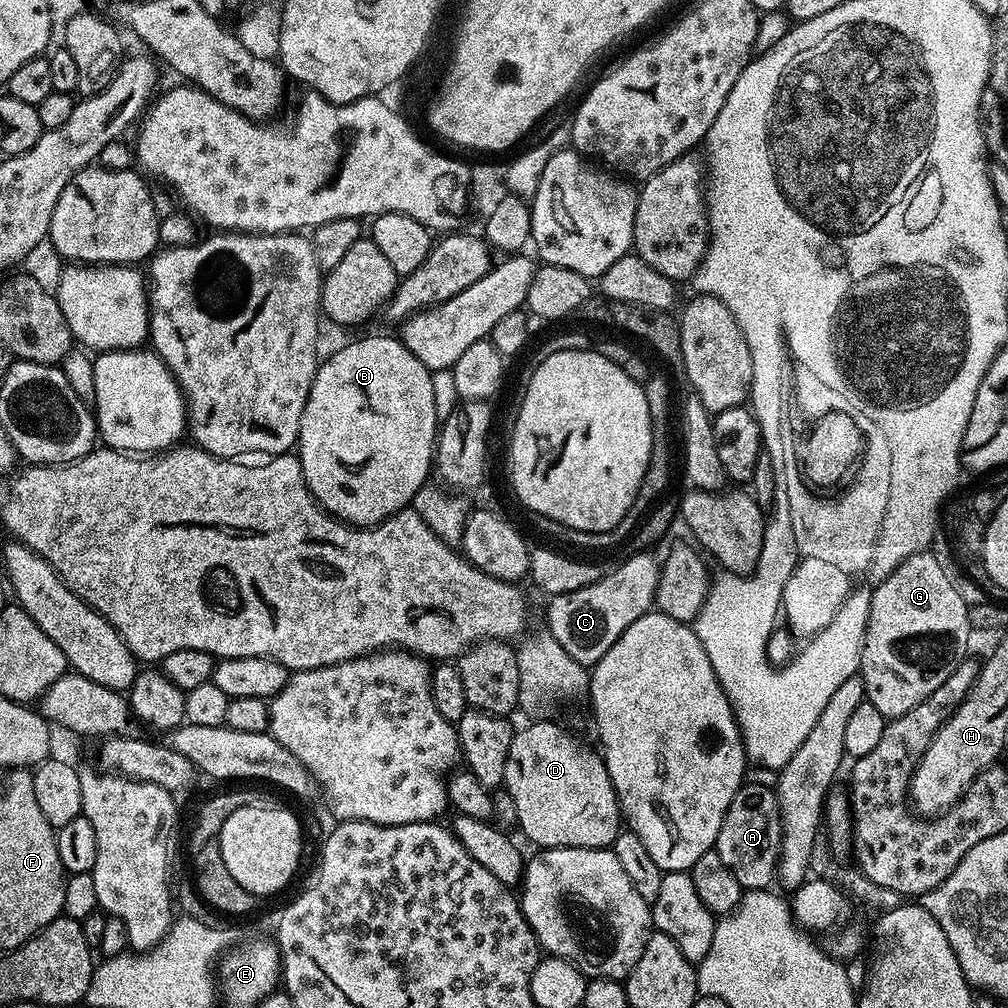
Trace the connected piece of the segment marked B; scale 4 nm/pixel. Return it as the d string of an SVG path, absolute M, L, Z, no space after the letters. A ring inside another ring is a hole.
M364 336L361 340L352 340L344 344L333 356L328 356L319 361L314 382L310 386L310 394L306 402L306 410L302 410L300 423L300 438L298 441L298 455L302 474L306 478L306 486L312 492L317 502L327 511L331 512L338 520L353 526L371 526L381 524L394 513L409 507L421 487L429 483L428 478L434 468L434 453L436 450L436 434L438 423L434 414L434 391L432 383L433 371L422 362L413 359L400 338L394 336Z

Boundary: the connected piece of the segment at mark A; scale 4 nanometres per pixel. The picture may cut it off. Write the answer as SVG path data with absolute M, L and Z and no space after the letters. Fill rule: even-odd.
M747 782L740 785L734 802L722 818L722 830L718 830L715 851L726 862L730 874L738 878L741 889L771 889L777 879L780 861L780 845L783 842L783 819L780 816L779 798L773 789L754 786Z

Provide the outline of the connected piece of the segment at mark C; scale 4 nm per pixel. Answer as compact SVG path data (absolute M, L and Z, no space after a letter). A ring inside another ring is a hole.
M652 554L629 555L629 560L622 561L613 572L605 571L599 580L582 586L582 590L558 594L547 601L547 631L580 664L591 666L598 663L602 654L606 654L606 650L618 642L626 626L634 626L638 618L653 611L660 564L648 555Z

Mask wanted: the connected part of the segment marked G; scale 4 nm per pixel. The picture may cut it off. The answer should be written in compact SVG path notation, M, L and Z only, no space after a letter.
M928 550L906 558L906 562L897 566L886 579L873 589L872 598L868 601L868 621L866 622L864 641L860 647L858 675L864 679L864 695L867 703L874 705L878 709L878 714L891 718L906 714L906 710L914 710L914 706L918 706L918 702L930 698L930 694L934 694L934 690L938 690L938 686L942 686L942 682L946 682L946 678L950 678L950 674L954 674L956 667L969 655L968 636L973 635L972 627L968 621L969 607L970 605L966 602L962 602L962 594L958 594L958 590L954 590L954 582L950 582L950 578L946 578L942 566L938 566L938 558L934 558L931 551Z

